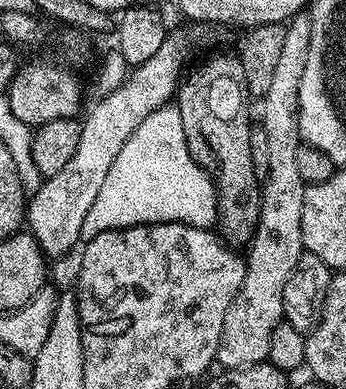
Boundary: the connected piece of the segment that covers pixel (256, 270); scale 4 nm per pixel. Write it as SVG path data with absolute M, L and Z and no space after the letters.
M298 16L290 18L285 26L285 35L283 36L283 52L279 55L279 60L275 67L275 76L271 79L271 88L267 88L263 99L265 105L265 115L259 118L260 125L265 126L267 132L268 152L271 159L270 176L263 183L263 193L261 196L261 224L253 231L253 240L247 247L247 259L245 265L245 276L243 284L239 288L239 292L235 296L235 300L231 304L231 308L227 308L227 320L223 320L223 336L221 337L221 349L217 351L216 361L222 362L222 367L225 370L238 370L241 366L254 366L260 362L266 361L271 348L271 332L275 332L275 328L283 321L285 317L285 309L283 308L283 296L289 288L289 278L293 275L293 269L297 266L297 261L301 259L301 255L306 253L305 245L303 244L303 196L305 195L306 183L299 176L298 157L299 147L303 144L301 137L301 129L299 128L299 120L297 119L297 110L299 108L299 84L303 84L303 72L307 68L307 52L311 48L311 20L308 16Z

